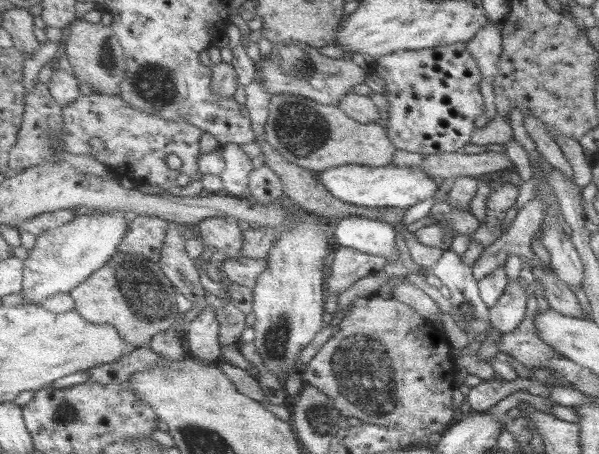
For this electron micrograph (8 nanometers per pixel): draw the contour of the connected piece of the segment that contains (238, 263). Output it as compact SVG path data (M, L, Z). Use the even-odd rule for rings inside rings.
M238 257L235 259L227 258L221 264L221 271L230 281L255 290L258 287L261 274L266 272L268 267L267 258Z

